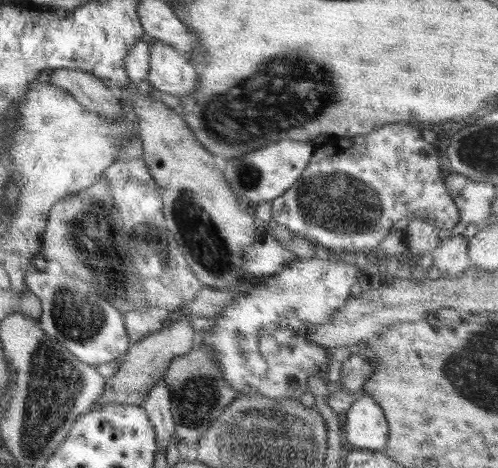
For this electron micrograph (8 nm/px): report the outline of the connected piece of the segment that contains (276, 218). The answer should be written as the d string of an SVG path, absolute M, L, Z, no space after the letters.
M394 122L386 124L372 132L370 134L364 134L361 136L354 136L349 138L348 136L341 136L337 138L330 139L325 142L320 147L317 147L315 152L312 154L312 159L310 163L306 166L304 173L300 175L298 181L287 189L280 197L272 201L272 221L279 223L280 226L288 227L289 231L293 233L298 233L298 236L302 236L302 233L308 237L308 242L318 245L322 243L322 237L318 241L318 237L314 237L312 233L318 235L318 229L322 231L332 231L336 233L336 249L348 249L348 253L352 256L356 253L362 253L362 249L374 249L374 247L379 246L379 244L388 236L391 232L391 228L398 221L409 218L409 222L414 220L426 220L440 229L452 230L459 221L459 210L456 208L454 201L451 199L451 195L446 191L446 184L442 178L441 166L438 164L438 149L434 147L434 144L424 140L421 134L421 127L414 127L414 124L404 122Z

